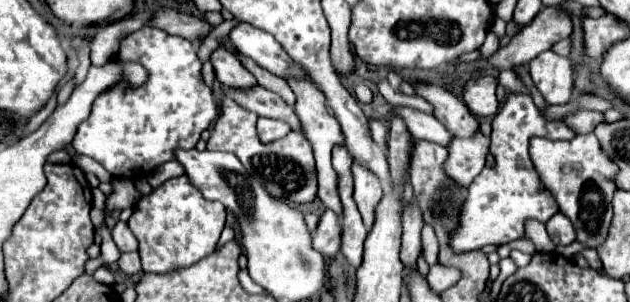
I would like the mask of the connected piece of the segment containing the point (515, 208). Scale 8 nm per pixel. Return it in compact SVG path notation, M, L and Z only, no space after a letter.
M511 95L503 105L501 113L493 119L491 133L491 153L495 157L493 167L485 167L479 177L469 185L465 203L461 205L457 227L449 233L449 245L455 255L475 251L483 245L503 245L509 243L523 233L525 219L539 219L545 223L551 215L555 215L557 203L553 195L543 187L531 159L527 153L529 137L539 135L547 139L571 139L573 131L563 125L563 121L545 121L535 107L533 99L527 95Z

